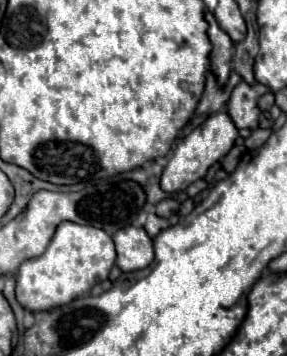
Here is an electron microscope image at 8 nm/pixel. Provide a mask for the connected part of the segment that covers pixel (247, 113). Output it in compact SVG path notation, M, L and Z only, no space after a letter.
M239 82L235 86L235 90L231 92L227 110L235 122L237 128L249 128L249 130L257 130L259 128L259 118L261 118L261 110L257 106L257 100L270 90L262 84L247 84L247 82Z

